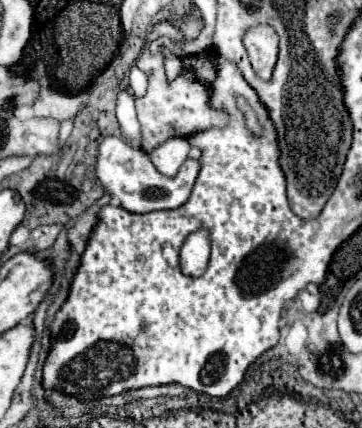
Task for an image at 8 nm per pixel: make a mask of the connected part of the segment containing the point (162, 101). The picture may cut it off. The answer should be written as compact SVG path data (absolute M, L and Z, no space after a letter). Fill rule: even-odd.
M146 50L140 56L138 68L148 74L148 92L144 98L136 98L138 120L142 124L142 150L144 152L150 152L158 144L162 144L164 140L174 138L174 136L188 138L198 130L226 126L226 122L228 122L226 112L208 108L208 98L210 98L208 84L214 80L214 74L216 74L214 66L212 66L212 56L214 56L214 50L208 50L200 56L184 58L184 70L172 84L166 82L162 52L152 56L150 50ZM196 78L200 78L200 82L196 82Z

